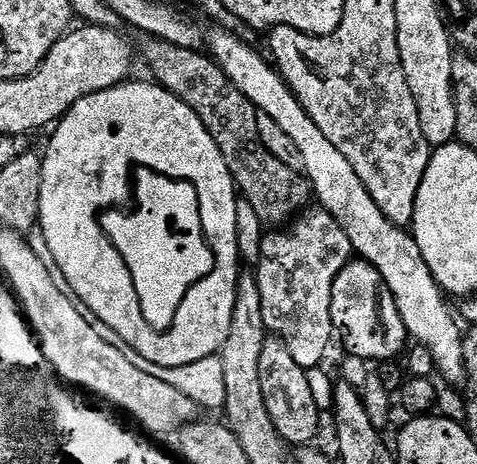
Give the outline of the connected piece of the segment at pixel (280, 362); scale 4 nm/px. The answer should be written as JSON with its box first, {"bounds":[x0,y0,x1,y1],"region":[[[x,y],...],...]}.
{"bounds":[260,339,322,446],"region":[[[271,339],[264,346],[260,356],[260,384],[266,402],[266,409],[276,426],[278,433],[287,445],[310,446],[318,436],[318,427],[322,416],[318,413],[318,400],[314,397],[314,388],[310,385],[311,373],[292,358],[289,347],[281,339]]]}

